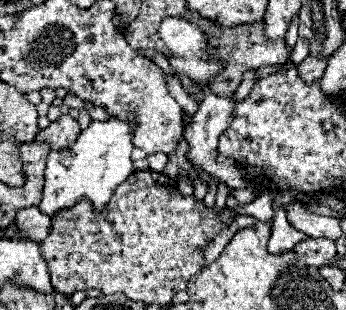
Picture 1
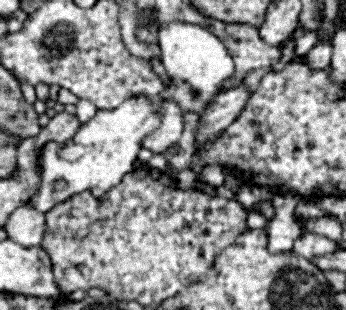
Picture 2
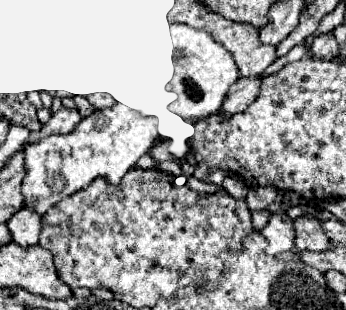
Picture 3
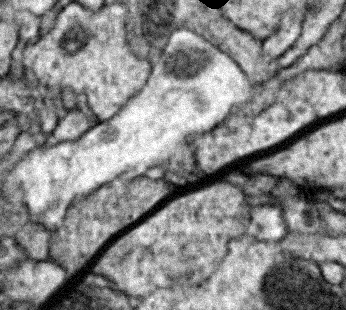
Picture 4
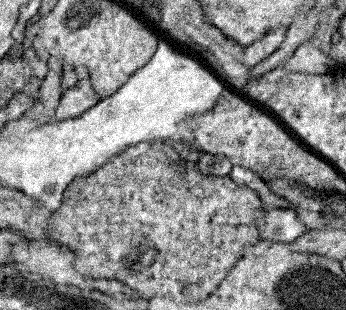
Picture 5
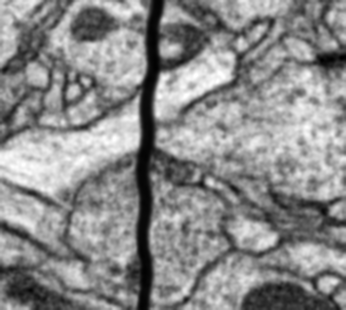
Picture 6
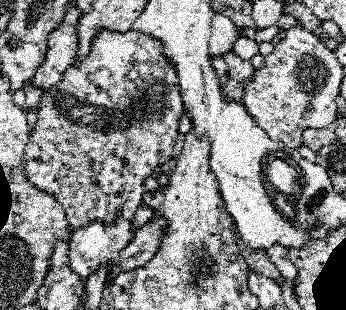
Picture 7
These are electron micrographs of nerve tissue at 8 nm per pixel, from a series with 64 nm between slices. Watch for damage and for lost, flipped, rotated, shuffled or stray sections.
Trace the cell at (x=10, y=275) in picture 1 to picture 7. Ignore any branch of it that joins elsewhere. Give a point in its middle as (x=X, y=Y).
(x=62, y=44)

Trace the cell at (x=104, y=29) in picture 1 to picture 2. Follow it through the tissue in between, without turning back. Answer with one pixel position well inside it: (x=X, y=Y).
(x=65, y=47)

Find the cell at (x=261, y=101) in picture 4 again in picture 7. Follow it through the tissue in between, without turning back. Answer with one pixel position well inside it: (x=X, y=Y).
(x=268, y=292)

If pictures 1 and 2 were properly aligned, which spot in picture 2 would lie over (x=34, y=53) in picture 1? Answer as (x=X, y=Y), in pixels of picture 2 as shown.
(x=34, y=53)

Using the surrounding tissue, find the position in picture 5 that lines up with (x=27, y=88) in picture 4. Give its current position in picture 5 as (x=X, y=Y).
(x=28, y=66)

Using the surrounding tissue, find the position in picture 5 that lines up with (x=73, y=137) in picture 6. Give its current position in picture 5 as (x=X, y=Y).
(x=68, y=127)

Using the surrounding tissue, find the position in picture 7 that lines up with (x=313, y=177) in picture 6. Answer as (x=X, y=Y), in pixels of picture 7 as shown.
(x=139, y=308)

